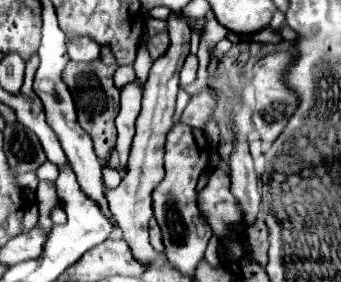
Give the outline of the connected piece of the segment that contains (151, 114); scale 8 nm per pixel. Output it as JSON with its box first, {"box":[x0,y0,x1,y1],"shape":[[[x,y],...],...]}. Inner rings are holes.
{"box":[105,16,191,264],"shape":[[[171,16],[169,18],[169,38],[171,38],[171,46],[165,52],[165,56],[155,60],[151,74],[149,74],[149,82],[147,82],[145,92],[143,92],[143,108],[141,108],[141,114],[137,118],[137,134],[133,138],[129,164],[127,164],[127,170],[123,174],[123,180],[113,190],[105,188],[105,198],[107,198],[109,210],[111,210],[113,218],[117,218],[117,226],[123,232],[123,240],[129,244],[133,256],[143,264],[151,264],[157,258],[157,252],[149,244],[149,220],[153,216],[151,192],[153,192],[153,188],[157,188],[157,184],[165,176],[165,172],[163,172],[163,146],[165,146],[165,136],[167,136],[169,128],[173,126],[171,118],[173,118],[175,98],[177,98],[177,90],[179,90],[179,72],[181,72],[185,58],[189,56],[191,30],[187,28],[185,22]]]}

